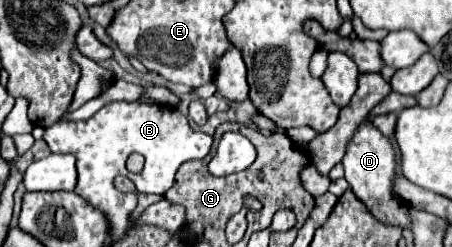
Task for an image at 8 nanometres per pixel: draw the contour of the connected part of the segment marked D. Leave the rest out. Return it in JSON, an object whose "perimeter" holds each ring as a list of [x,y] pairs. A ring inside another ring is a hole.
{"perimeter":[[[365,119],[357,125],[341,163],[345,167],[345,179],[351,185],[351,191],[371,209],[377,219],[409,229],[407,205],[395,195],[391,187],[391,181],[395,177],[395,149],[371,119]]]}

